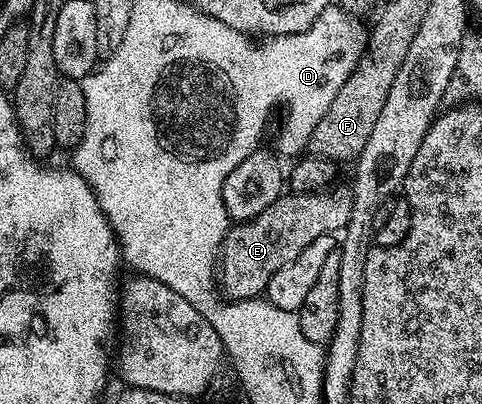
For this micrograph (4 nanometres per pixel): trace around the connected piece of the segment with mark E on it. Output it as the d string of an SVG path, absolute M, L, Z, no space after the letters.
M317 190L299 194L281 194L252 220L236 222L224 233L218 261L218 287L229 301L255 300L267 293L270 278L281 266L287 266L314 242L314 238L332 236L348 225L352 209L351 195L335 200L331 191Z

